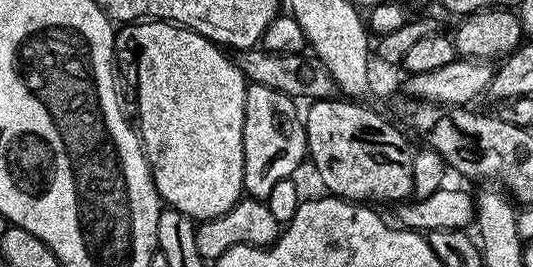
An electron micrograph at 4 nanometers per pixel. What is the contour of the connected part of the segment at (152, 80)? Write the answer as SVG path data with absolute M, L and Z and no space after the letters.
M150 19L133 23L131 28L137 52L135 119L156 192L167 207L186 214L193 222L218 218L218 214L226 214L245 195L244 107L248 89L245 73L240 73L239 66L223 47L189 28Z

